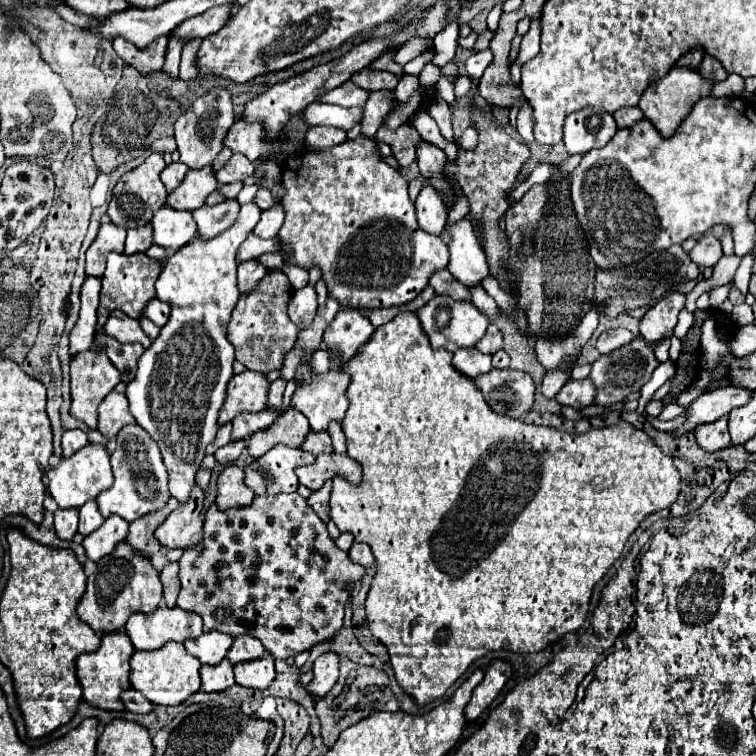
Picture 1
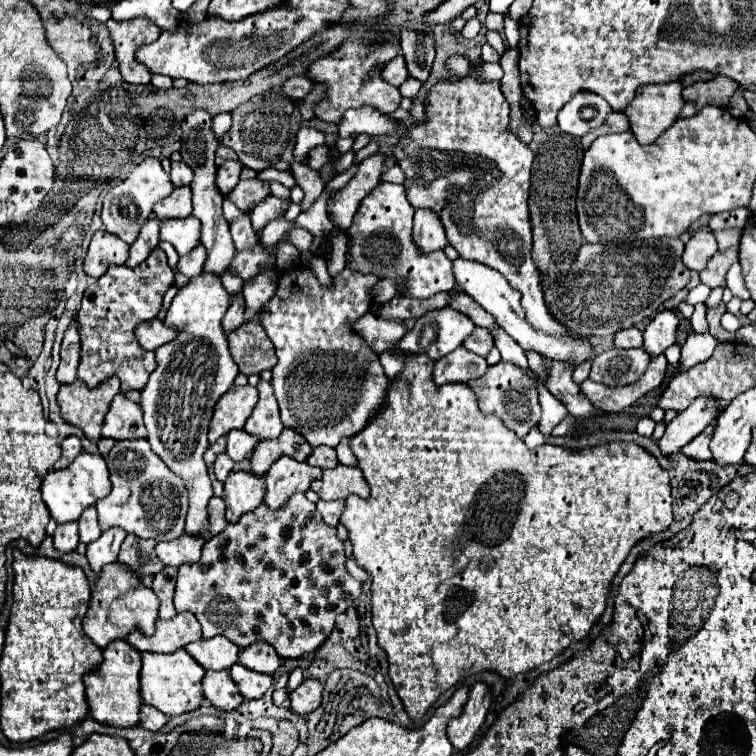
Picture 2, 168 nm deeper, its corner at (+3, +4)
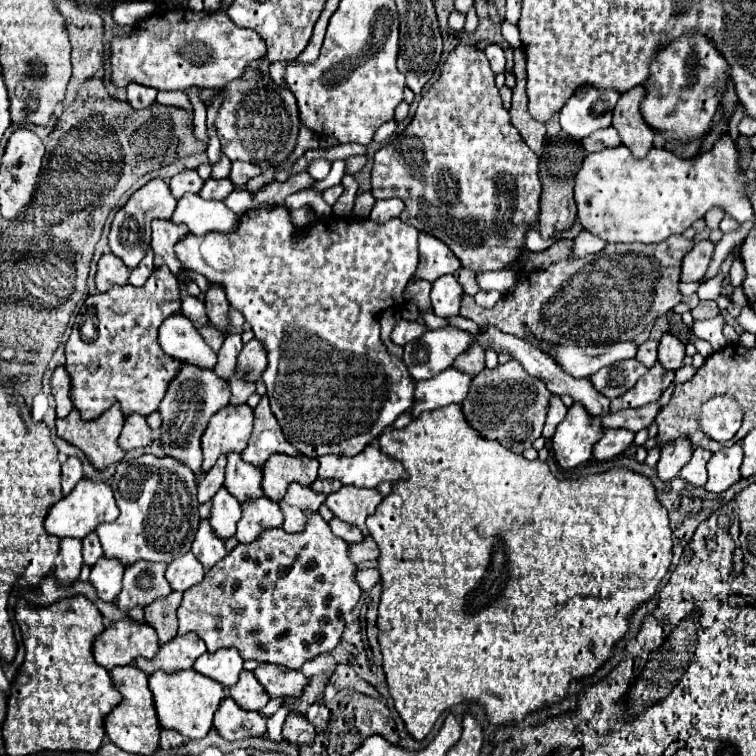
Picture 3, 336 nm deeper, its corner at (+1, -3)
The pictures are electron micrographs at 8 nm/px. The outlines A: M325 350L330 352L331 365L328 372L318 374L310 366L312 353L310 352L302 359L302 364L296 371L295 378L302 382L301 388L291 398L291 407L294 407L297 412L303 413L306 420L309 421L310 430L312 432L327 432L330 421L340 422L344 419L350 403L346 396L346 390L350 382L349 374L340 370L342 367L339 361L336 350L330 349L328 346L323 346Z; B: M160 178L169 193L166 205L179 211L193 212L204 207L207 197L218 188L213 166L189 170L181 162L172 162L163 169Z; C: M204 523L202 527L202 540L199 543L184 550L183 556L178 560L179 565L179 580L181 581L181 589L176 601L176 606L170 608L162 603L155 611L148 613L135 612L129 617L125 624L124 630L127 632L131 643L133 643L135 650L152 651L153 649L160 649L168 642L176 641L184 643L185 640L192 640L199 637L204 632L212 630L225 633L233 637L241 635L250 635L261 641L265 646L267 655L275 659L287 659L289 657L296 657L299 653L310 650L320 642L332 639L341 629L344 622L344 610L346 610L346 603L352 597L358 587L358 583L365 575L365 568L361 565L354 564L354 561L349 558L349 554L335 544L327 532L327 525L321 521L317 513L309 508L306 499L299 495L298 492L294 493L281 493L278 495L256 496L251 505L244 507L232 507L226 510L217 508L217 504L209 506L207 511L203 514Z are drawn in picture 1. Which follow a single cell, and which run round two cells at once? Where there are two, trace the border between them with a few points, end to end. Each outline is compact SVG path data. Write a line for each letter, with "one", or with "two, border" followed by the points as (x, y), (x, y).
A: one
B: two, border (190, 170), (183, 177), (182, 181), (169, 193)
C: two, border (176, 606), (195, 612), (201, 619), (201, 627), (204, 631)

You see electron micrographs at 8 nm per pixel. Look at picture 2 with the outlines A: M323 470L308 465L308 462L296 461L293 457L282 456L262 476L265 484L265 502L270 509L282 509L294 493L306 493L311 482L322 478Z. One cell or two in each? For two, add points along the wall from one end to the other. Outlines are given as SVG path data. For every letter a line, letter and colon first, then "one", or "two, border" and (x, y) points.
A: one

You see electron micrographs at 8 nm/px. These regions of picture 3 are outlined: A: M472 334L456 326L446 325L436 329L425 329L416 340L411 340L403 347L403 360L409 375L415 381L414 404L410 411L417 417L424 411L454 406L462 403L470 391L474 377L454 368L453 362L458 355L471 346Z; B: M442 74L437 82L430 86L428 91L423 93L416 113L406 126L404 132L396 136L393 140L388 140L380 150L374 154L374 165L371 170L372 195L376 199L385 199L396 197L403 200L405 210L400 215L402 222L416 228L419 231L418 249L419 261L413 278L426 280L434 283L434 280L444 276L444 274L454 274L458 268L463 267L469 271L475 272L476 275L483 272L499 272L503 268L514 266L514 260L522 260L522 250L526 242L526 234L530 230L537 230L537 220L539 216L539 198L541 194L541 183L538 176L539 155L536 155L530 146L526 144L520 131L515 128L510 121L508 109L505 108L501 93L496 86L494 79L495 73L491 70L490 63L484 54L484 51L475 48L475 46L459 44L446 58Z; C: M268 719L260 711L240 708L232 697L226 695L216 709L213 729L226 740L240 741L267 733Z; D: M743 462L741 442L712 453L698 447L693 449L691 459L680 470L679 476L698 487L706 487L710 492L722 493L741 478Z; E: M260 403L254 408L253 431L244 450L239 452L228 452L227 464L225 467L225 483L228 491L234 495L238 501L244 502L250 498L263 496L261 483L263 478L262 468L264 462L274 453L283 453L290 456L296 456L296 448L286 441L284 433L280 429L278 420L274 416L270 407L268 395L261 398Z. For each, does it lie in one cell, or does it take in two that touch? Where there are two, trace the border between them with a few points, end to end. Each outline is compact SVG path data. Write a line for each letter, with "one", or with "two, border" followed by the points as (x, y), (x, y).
A: two, border (452, 366), (445, 367), (436, 375), (415, 381)
B: two, border (419, 233), (425, 232), (440, 239), (461, 266)
C: one
D: two, border (713, 453), (706, 464), (705, 486)
E: two, border (241, 452), (244, 459), (262, 467)

